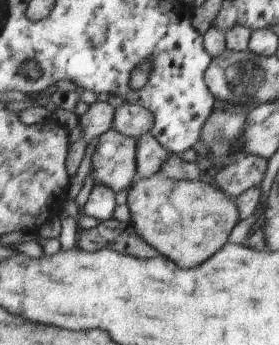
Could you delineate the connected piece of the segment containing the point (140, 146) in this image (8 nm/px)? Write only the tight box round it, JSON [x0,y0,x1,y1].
[135,132,168,178]

